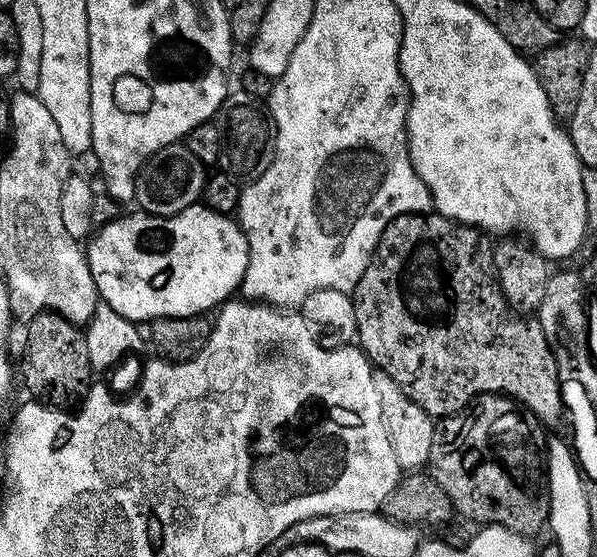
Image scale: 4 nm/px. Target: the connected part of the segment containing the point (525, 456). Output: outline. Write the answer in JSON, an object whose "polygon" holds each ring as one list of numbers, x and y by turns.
{"polygon":[[482,394,457,414,436,422,427,469,450,496,459,517,505,526,525,536,536,536,547,527,546,430,537,422,505,394]]}

